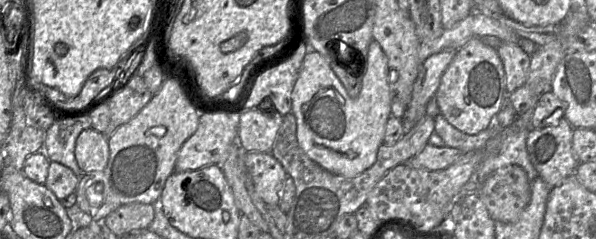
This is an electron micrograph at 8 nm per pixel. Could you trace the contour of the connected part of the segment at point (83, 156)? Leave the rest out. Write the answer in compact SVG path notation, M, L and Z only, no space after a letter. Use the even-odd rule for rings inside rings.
M93 128L79 134L75 144L75 158L84 173L106 168L109 159L108 138Z

